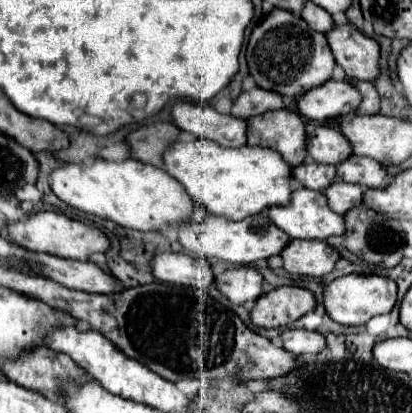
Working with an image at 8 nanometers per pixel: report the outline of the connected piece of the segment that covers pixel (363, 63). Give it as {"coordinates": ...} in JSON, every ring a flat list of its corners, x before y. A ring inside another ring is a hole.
{"coordinates":[[347,21,345,25,333,25,333,29,325,33,325,37,333,51,335,63,339,67,343,67,347,77,355,77,355,79,363,79,363,81,377,79,377,75,379,75,379,45,375,39,363,35,351,21]]}

